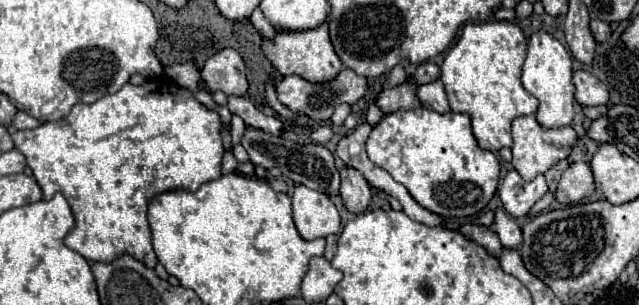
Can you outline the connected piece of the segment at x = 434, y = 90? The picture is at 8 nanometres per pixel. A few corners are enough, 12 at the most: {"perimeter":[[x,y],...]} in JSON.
{"perimeter":[[441,80],[417,86],[417,98],[429,110],[449,112]]}

